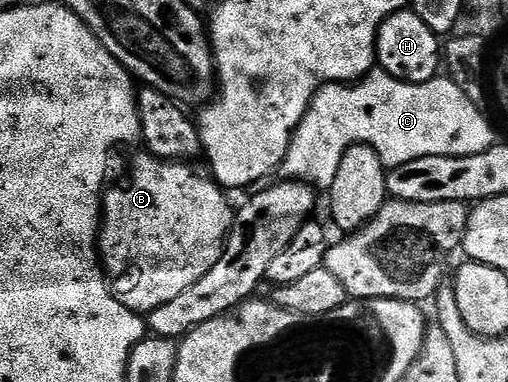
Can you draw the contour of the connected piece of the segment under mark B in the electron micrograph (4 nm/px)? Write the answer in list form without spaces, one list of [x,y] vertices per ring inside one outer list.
[[[147,152],[139,153],[133,156],[132,163],[128,166],[128,175],[117,186],[109,185],[102,195],[100,233],[98,235],[98,258],[102,263],[102,269],[105,275],[110,279],[112,293],[115,294],[116,299],[136,314],[147,316],[151,314],[154,308],[162,308],[166,304],[170,304],[170,300],[175,300],[177,296],[182,296],[182,292],[186,292],[186,288],[190,288],[190,284],[198,284],[198,280],[202,280],[202,276],[206,276],[210,272],[210,268],[214,268],[214,264],[218,264],[218,260],[224,251],[224,244],[228,232],[232,229],[234,206],[228,203],[229,195],[225,193],[220,183],[209,177],[207,173],[204,173],[205,175],[199,174],[192,167],[195,165],[189,164],[184,160],[155,158],[153,154]]]

